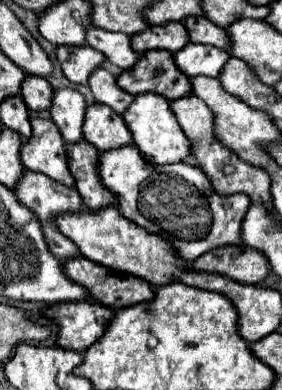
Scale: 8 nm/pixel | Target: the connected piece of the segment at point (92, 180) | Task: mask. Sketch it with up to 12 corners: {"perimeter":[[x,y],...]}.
{"perimeter":[[81,140],[67,146],[69,170],[91,212],[117,206],[101,184],[99,150]]}

